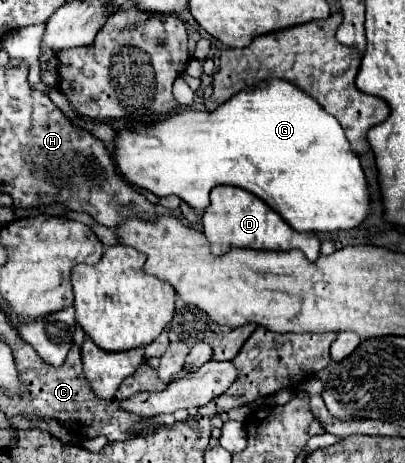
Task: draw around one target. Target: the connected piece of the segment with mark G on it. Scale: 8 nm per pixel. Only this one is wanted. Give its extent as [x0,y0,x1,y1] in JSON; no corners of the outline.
[115,78,371,232]

